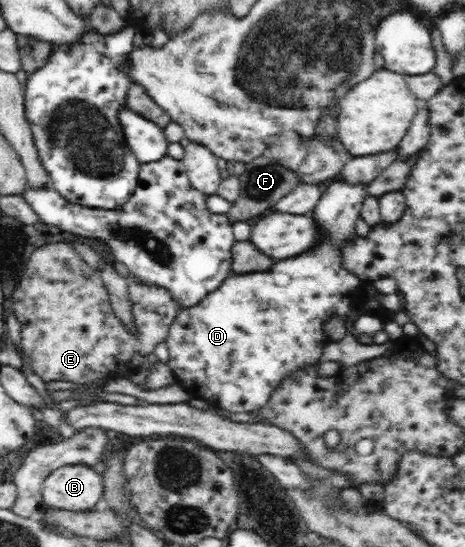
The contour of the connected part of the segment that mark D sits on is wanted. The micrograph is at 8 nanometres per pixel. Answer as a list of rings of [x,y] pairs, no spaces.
[[[341,179],[324,190],[311,214],[323,232],[323,241],[310,252],[275,262],[268,270],[246,274],[232,274],[215,290],[207,294],[196,306],[185,307],[177,313],[166,338],[170,358],[167,363],[176,382],[191,399],[206,401],[212,408],[225,412],[252,413],[269,403],[274,390],[291,373],[307,365],[316,365],[323,348],[330,342],[324,334],[329,317],[344,317],[352,306],[364,306],[365,282],[342,267],[340,246],[352,240],[354,224],[367,193],[365,182],[351,185]]]

